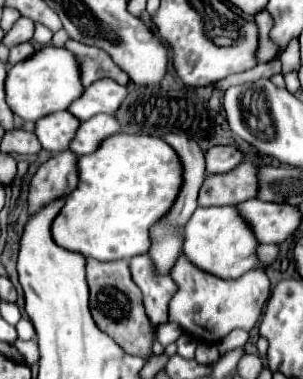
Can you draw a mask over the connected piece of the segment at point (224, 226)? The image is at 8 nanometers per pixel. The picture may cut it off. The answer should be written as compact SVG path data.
M212 206L212 208L196 208L184 232L184 254L188 260L208 274L220 278L236 278L252 268L264 268L256 258L256 238L250 226L242 220L234 206Z

